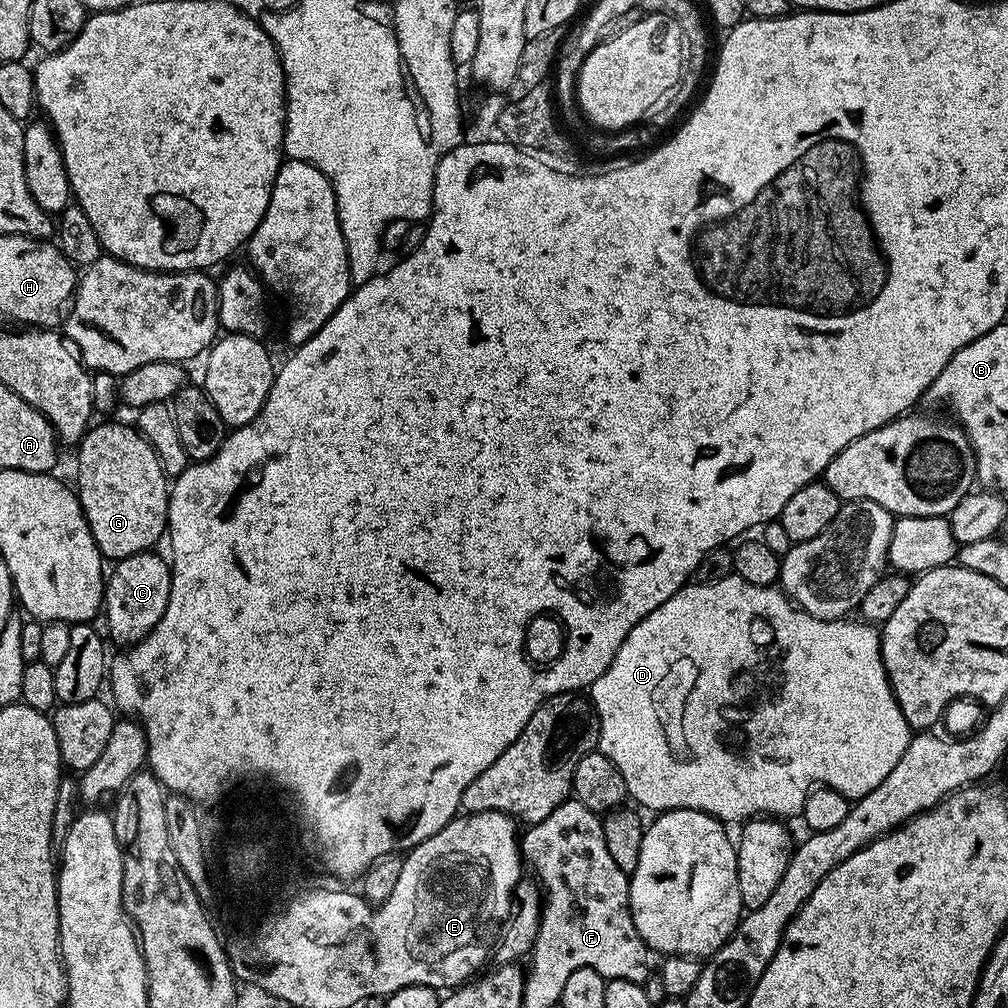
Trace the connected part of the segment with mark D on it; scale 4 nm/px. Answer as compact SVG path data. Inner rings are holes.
M735 574L713 584L689 582L626 634L626 642L622 642L618 654L614 654L614 662L592 683L590 699L600 719L599 751L604 752L606 758L618 766L622 778L626 778L629 797L636 799L641 809L653 808L656 814L681 808L705 812L721 822L747 822L753 818L799 817L808 793L817 786L833 788L849 798L870 794L870 790L877 788L882 778L898 766L898 758L902 758L910 739L910 729L884 669L879 631L871 623L857 623L852 618L823 620L812 616L803 608L797 608L779 587L754 586Z

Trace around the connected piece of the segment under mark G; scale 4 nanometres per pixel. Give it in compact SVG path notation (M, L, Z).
M131 423L128 424L100 424L89 427L84 436L80 440L76 452L76 484L74 483L74 491L80 498L80 505L86 514L86 522L90 526L90 534L94 534L94 542L98 546L100 555L105 561L115 562L125 560L139 552L147 552L157 547L156 543L162 540L168 527L168 493L170 491L169 477L165 476L158 454L150 446L150 442L139 432Z

